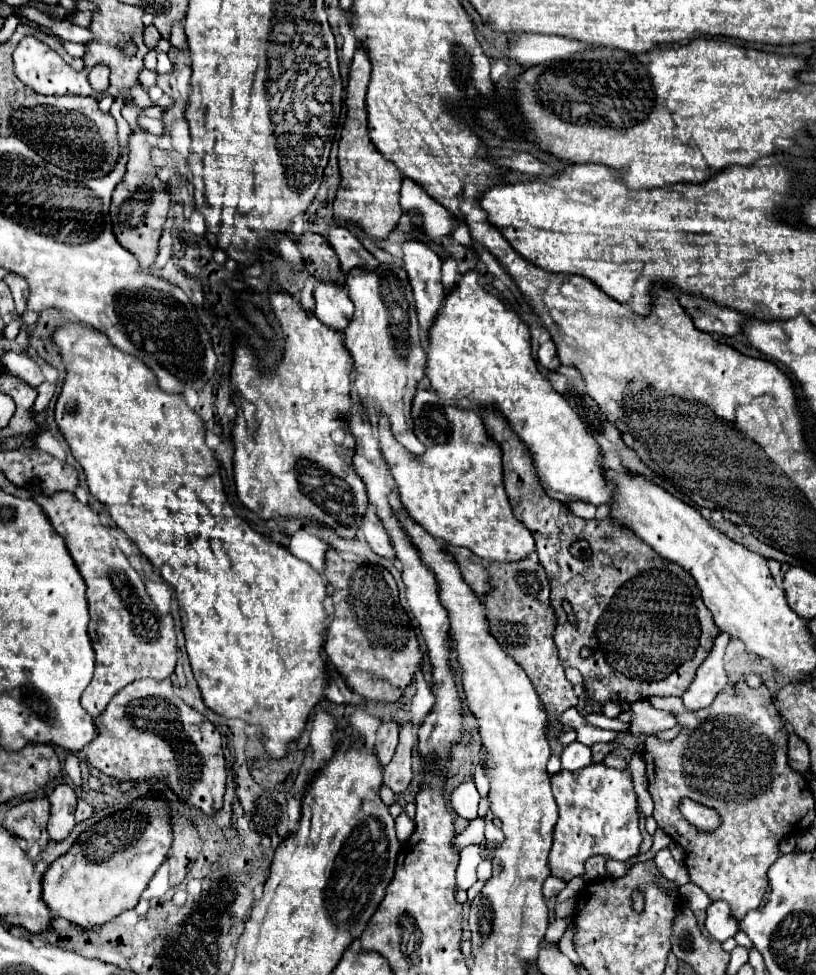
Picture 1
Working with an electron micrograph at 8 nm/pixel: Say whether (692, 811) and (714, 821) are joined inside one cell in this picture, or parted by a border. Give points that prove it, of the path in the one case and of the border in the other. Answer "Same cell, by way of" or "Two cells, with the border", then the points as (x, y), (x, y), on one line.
Same cell, by way of (707, 825)

